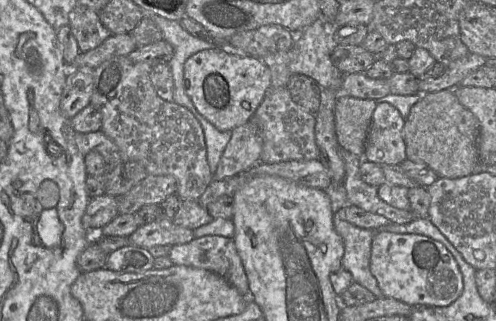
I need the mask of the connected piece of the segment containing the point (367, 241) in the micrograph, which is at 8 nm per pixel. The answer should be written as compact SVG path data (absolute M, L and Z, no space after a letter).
M336 213L333 216L333 225L344 245L342 267L350 272L354 282L367 288L376 298L383 298L384 295L369 267L374 230L354 226Z

